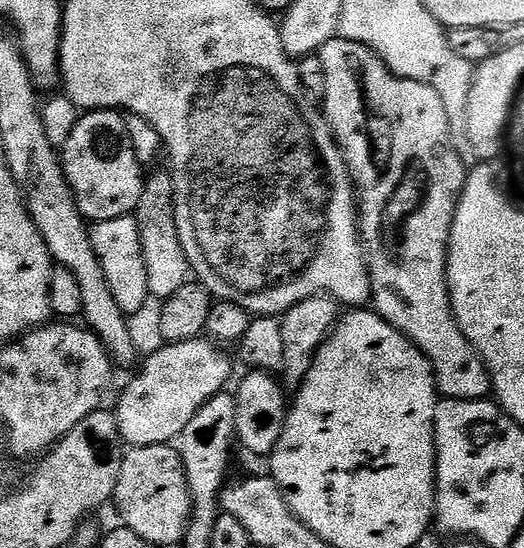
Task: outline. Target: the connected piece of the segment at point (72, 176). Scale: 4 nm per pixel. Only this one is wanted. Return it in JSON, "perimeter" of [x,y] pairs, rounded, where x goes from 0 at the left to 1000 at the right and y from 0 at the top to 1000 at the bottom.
{"perimeter":[[[210,199],[156,208],[135,250],[128,250],[128,265],[120,272],[120,296],[124,327],[135,338],[143,367],[162,391],[164,401],[204,403],[219,396],[254,392],[260,387],[279,321],[269,319],[273,299],[258,286],[258,272],[250,272],[250,250],[242,243],[239,210],[229,201]]]}

